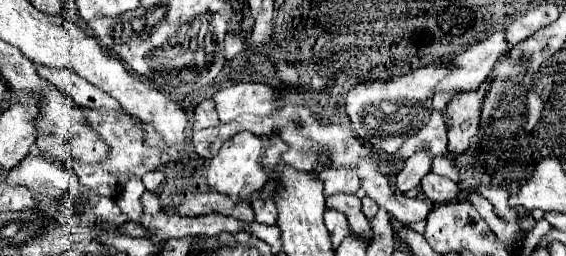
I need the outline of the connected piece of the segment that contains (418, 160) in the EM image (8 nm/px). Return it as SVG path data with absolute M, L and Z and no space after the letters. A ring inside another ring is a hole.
M419 150L417 154L409 156L401 172L397 174L397 190L405 194L411 188L419 186L419 180L431 170L431 162L433 162L433 156L427 150Z

